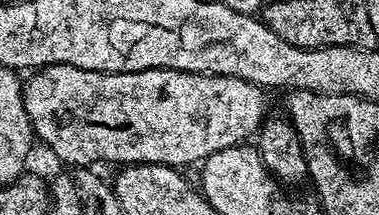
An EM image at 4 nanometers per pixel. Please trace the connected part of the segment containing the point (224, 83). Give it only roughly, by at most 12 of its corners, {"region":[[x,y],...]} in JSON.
{"region":[[46,65],[32,131],[68,167],[195,166],[245,144],[237,77]]}

